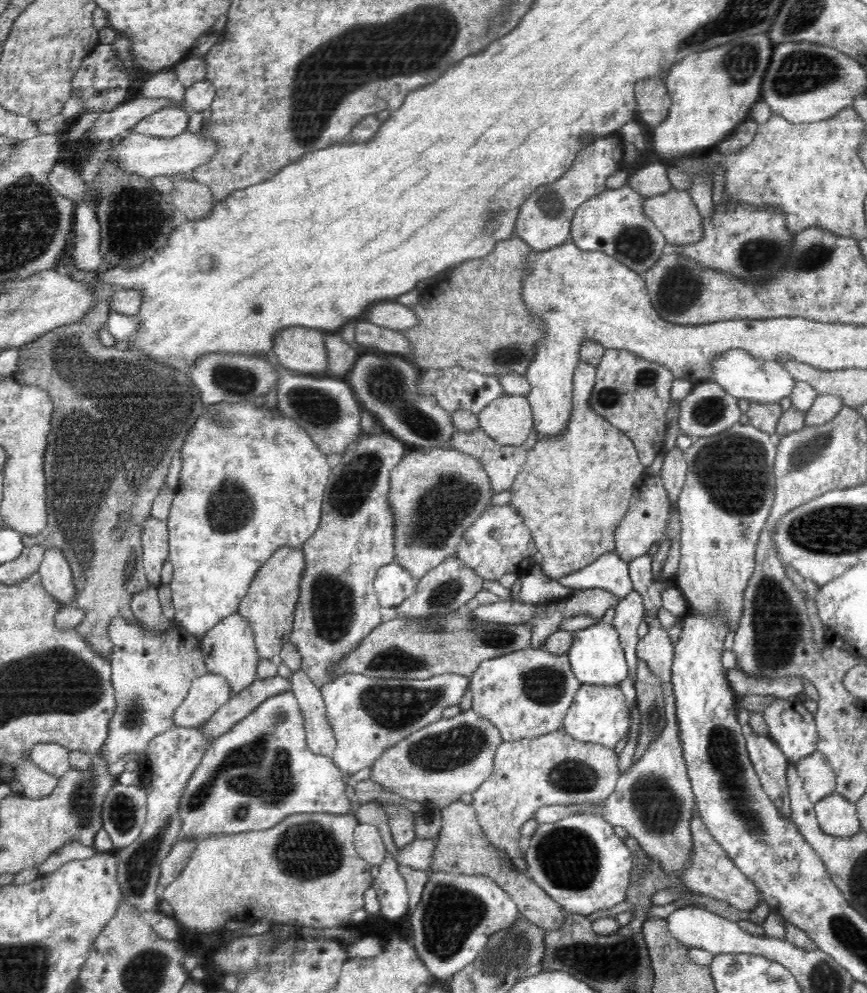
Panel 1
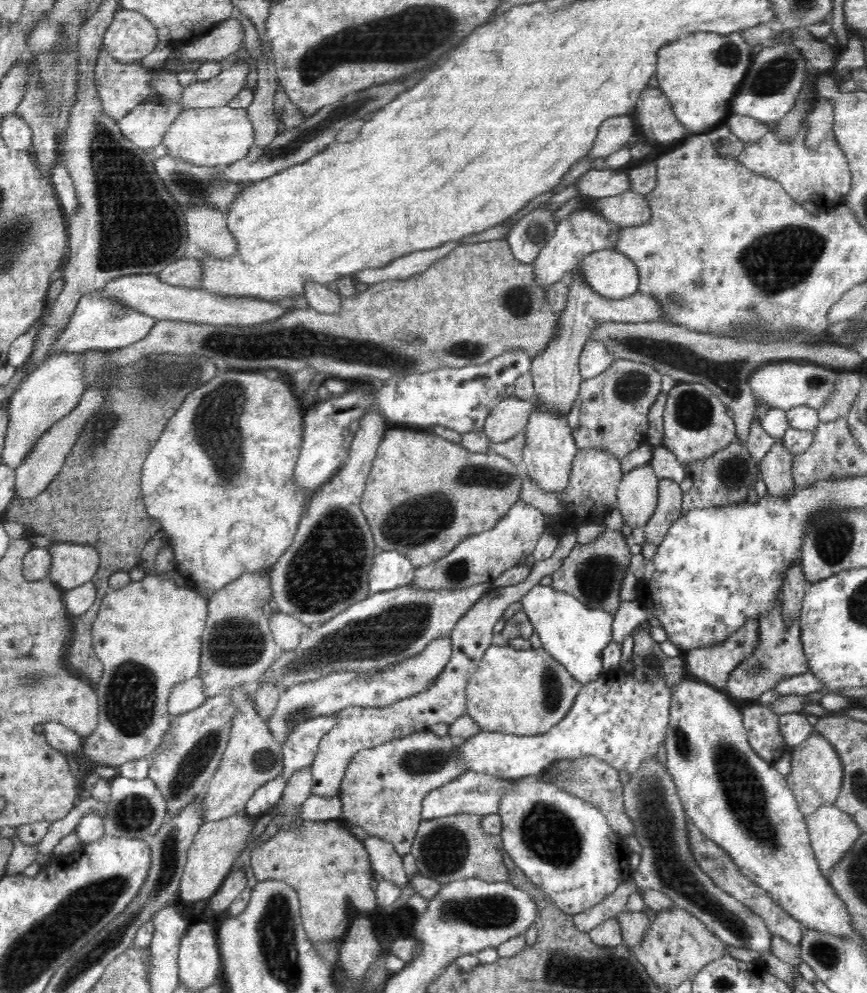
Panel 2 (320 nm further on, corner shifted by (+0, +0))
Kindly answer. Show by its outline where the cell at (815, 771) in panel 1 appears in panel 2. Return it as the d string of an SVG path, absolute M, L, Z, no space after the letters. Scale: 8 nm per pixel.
M811 734L807 741L789 749L791 753L791 769L785 778L794 793L800 812L804 815L816 812L824 804L835 804L842 786L843 769L836 749L828 744L825 736Z

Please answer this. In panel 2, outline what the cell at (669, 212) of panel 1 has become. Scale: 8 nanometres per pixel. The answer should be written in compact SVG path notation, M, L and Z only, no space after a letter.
M631 190L616 196L586 199L583 206L598 209L604 217L620 228L644 225L652 218L650 201L646 199L646 195L636 194Z

